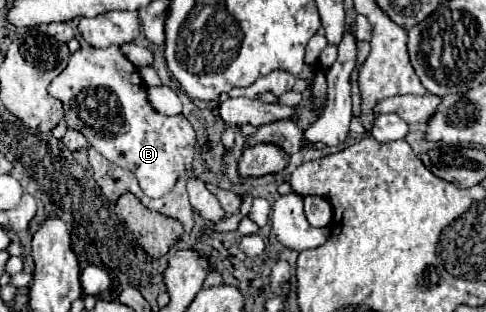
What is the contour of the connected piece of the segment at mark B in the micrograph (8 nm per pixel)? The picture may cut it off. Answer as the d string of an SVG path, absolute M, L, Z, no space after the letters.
M83 45L79 51L75 51L71 55L67 67L51 81L49 95L63 103L67 127L83 133L87 137L89 145L93 149L97 149L103 157L107 157L107 161L111 161L123 169L129 169L137 177L137 181L147 197L153 197L153 199L163 197L165 193L169 193L173 189L179 175L191 171L191 163L193 163L193 155L195 155L195 147L197 147L197 137L195 137L193 125L187 121L185 115L173 115L173 117L159 115L149 105L147 93L145 93L145 83L139 77L139 71L119 51L119 47L113 45L107 49L95 49L95 47Z

